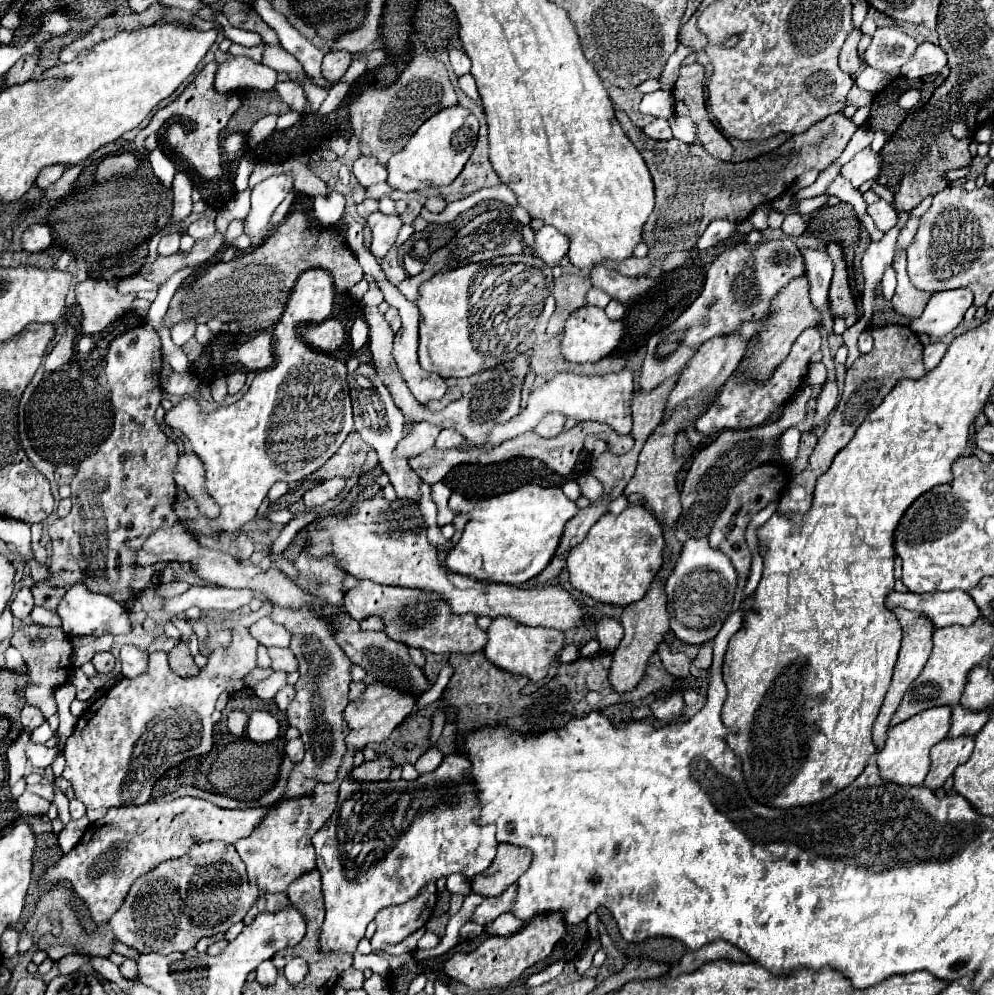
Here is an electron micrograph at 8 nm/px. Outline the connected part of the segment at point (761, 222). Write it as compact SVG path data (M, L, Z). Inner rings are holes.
M767 204L767 206L759 206L759 210L755 210L755 214L751 214L751 222L753 222L753 226L757 228L757 230L765 230L767 228L767 214L769 214L769 210L771 210L771 206Z

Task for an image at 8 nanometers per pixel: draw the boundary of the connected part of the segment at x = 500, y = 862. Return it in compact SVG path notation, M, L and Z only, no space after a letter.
M499 844L497 856L491 862L491 866L483 874L471 878L473 892L479 892L481 896L497 896L507 886L517 882L517 878L529 868L531 858L533 854L527 848L519 848L513 844Z

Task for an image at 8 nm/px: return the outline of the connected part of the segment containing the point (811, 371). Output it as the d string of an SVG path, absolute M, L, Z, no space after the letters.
M821 362L811 363L804 381L809 385L823 385L827 380L827 373Z

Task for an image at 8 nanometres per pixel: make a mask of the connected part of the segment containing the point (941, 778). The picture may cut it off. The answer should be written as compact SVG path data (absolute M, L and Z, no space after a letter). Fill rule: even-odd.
M973 736L945 738L931 748L931 770L925 784L935 790L939 788L959 764L965 764L973 752Z

